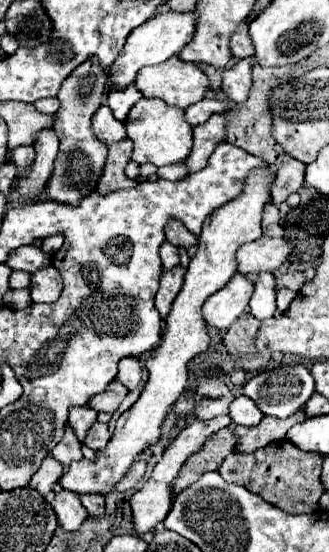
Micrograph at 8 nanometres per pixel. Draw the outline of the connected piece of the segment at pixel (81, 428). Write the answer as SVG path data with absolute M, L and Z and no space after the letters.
M71 406L69 410L69 424L75 430L77 438L83 442L89 426L97 420L97 412L89 406Z

